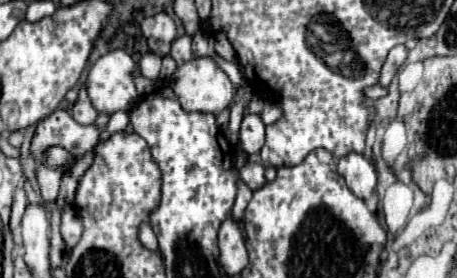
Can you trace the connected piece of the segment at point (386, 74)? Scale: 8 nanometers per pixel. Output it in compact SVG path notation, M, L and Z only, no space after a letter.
M397 45L397 47L393 47L389 51L389 55L387 55L385 63L383 63L383 69L379 73L379 85L381 87L387 87L391 83L391 79L395 77L395 73L399 71L399 67L405 63L405 59L407 59L405 45Z

